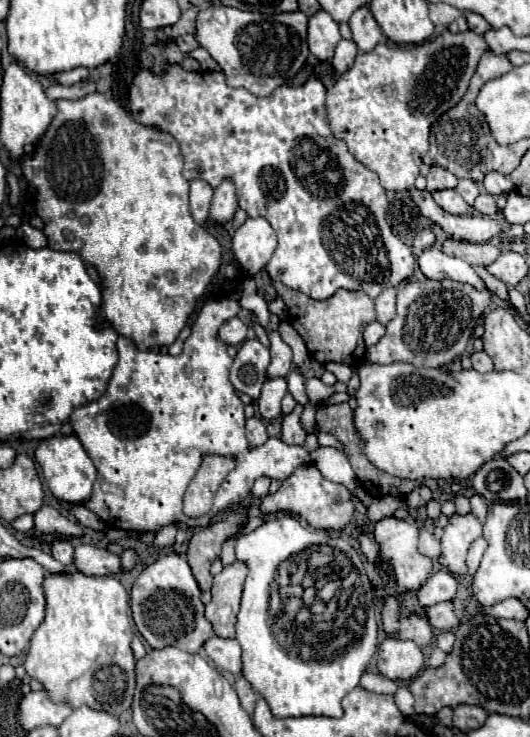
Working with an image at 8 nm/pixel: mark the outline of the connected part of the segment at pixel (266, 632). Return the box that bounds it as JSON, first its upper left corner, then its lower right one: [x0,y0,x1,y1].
[235,514,377,718]

